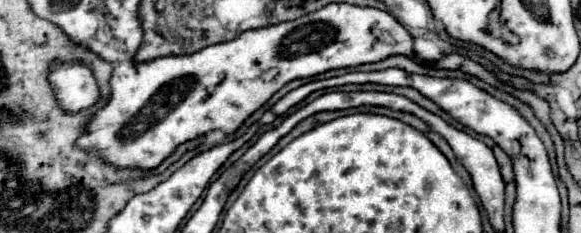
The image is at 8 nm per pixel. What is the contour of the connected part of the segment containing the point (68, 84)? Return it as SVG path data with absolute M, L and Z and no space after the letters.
M55 61L47 73L59 107L67 113L79 113L97 103L99 85L93 71L81 61Z

